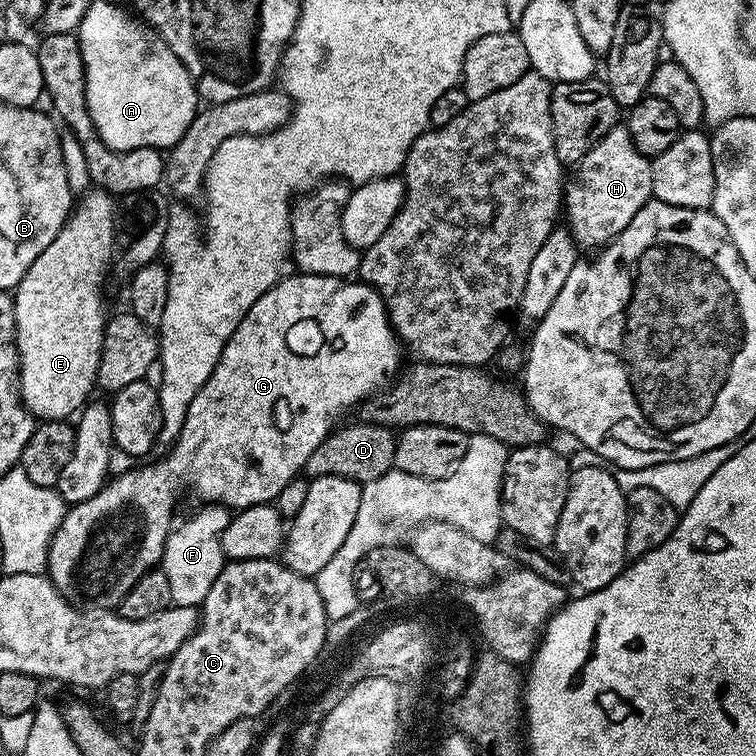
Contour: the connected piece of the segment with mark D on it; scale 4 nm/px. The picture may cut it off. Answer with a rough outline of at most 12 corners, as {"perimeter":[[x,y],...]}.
{"perimeter":[[345,423],[310,454],[309,477],[363,486],[393,471],[397,433]]}

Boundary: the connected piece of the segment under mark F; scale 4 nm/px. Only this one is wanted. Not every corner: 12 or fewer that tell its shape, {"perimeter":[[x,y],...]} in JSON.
{"perimeter":[[223,506],[175,525],[162,570],[177,608],[203,605],[224,569]]}

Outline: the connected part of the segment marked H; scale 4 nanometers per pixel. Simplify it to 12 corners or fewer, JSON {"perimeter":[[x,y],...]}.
{"perimeter":[[611,128],[571,173],[562,208],[581,249],[653,199],[651,159]]}

